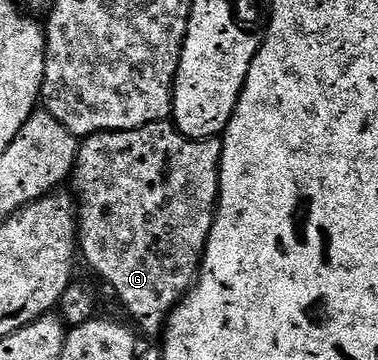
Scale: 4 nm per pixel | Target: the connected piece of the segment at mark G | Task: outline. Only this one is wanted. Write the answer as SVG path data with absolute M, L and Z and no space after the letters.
M168 120L153 121L138 129L124 129L114 133L93 133L80 142L77 150L77 161L73 164L71 182L77 188L75 192L75 216L77 218L77 240L79 253L85 261L113 288L115 296L121 300L121 305L137 320L136 328L149 337L160 338L163 326L174 305L185 298L185 294L193 288L201 267L201 259L205 256L205 244L209 238L209 229L213 226L214 209L217 203L217 180L221 174L221 141L206 139L194 141L185 137Z

